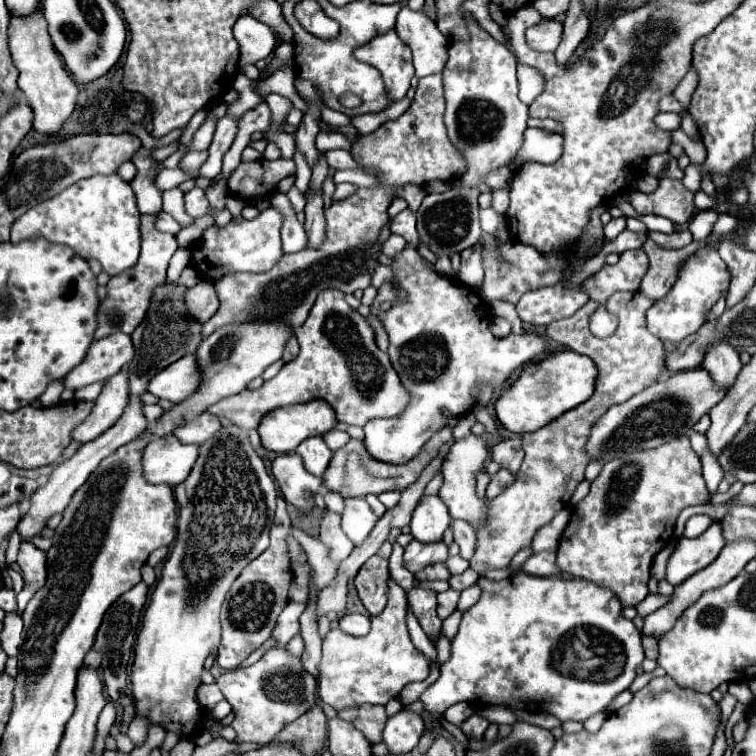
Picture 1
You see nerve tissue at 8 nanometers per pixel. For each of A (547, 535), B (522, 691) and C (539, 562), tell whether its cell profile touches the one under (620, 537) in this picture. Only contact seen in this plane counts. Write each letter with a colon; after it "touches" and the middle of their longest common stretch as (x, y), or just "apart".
A: touches (563, 529)
B: touches (597, 584)
C: touches (556, 563)

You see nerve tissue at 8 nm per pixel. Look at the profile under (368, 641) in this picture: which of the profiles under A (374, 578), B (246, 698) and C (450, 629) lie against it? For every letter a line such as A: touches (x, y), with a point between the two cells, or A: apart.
A: touches (386, 597)
B: touches (316, 691)
C: apart

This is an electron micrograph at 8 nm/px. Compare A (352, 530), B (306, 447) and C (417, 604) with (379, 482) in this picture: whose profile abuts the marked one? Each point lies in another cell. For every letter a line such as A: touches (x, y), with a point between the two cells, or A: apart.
A: touches (354, 496)
B: touches (328, 464)
C: apart

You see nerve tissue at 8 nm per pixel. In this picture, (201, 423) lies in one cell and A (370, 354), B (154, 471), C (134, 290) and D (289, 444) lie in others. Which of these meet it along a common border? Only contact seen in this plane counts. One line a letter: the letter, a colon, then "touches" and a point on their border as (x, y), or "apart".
A: touches (213, 414)
B: touches (184, 442)
C: apart
D: apart

